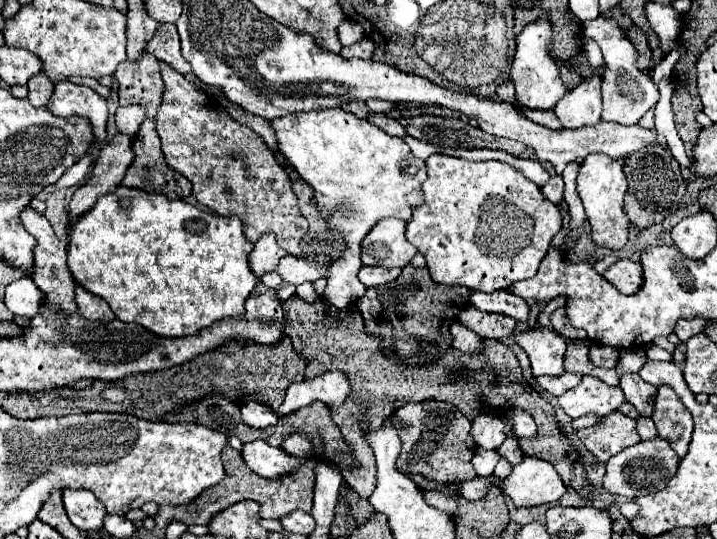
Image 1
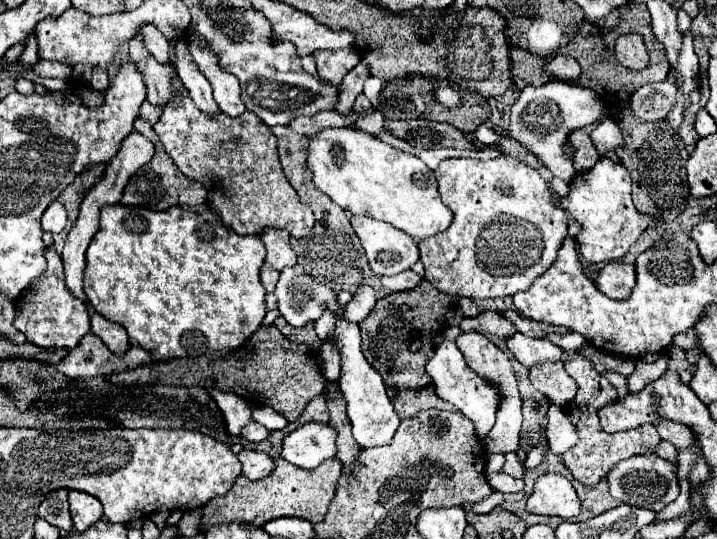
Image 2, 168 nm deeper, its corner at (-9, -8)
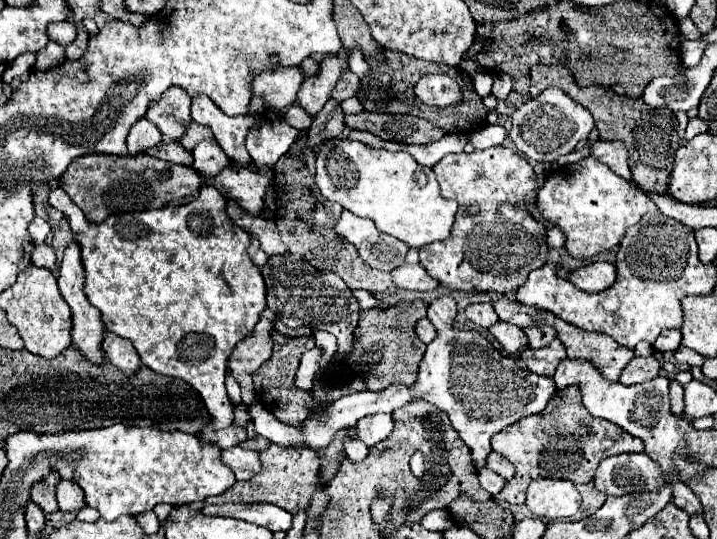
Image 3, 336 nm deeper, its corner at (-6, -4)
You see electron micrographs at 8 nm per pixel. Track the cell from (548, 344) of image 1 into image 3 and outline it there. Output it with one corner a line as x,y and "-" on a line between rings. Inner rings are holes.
499,321
495,323
491,329
491,335
501,343
501,347
511,355
511,357
517,357
519,351
523,351
525,347
529,347
529,341
527,341
527,335
523,333
523,329
511,325
511,323
505,323
505,321

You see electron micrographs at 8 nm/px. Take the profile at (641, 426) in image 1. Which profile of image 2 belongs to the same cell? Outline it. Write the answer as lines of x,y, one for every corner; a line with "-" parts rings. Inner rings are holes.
660,441
660,445
656,447
656,453
658,453
660,457
664,457
666,461
670,461
670,463
676,465
676,447
674,447
672,443
668,443
668,441

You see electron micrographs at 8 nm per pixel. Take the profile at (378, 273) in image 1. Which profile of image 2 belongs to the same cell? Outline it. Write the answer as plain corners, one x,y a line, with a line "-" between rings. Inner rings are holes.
402,271
394,277
380,277
380,283
390,291
410,291
418,287
418,283
422,283
422,277
414,271

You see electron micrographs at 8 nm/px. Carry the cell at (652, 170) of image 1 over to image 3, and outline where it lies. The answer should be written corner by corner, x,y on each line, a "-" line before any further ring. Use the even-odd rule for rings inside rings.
533,65
531,67
531,89
529,95
535,97
547,87
561,87
569,97
585,105
599,129
601,141
623,141
629,151
629,169
633,175
633,183
647,193
669,193
669,181
673,171
675,151
679,149
679,135
677,135
677,117
673,111
665,107
647,107
641,99
631,99
625,95
615,95
605,87
587,87
581,89
571,69
563,65

